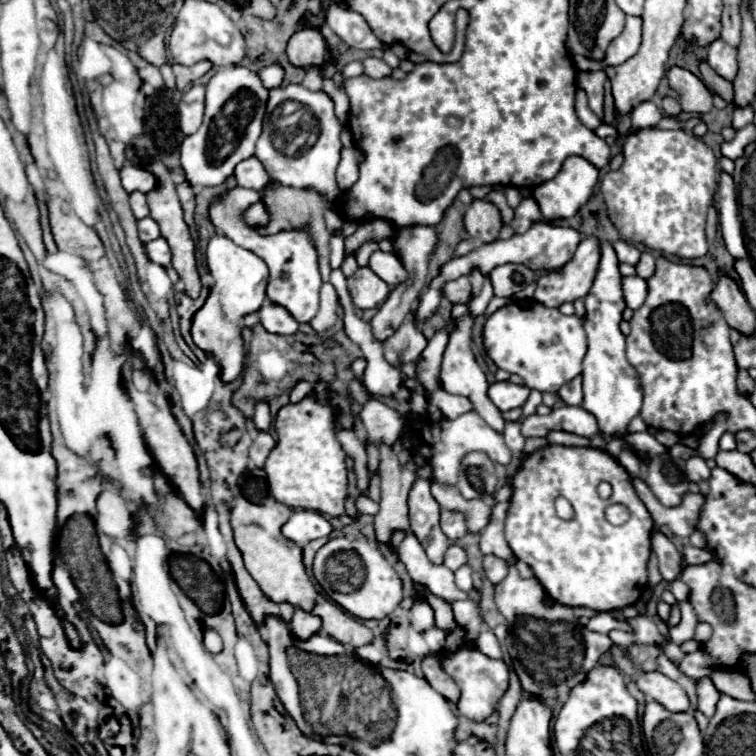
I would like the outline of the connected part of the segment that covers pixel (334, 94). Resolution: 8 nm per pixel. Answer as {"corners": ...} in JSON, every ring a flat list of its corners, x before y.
{"corners":[[324,79,324,87,322,87,332,99,334,99,334,105,336,105,336,115,338,119,342,121,342,125,348,125,348,117,350,117,350,103,348,103,348,95,344,93,344,89,338,89,334,85,332,79]]}

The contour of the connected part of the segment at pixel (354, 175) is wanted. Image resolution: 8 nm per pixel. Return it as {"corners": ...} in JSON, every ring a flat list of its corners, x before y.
{"corners":[[344,147,342,159,336,171,336,181,340,185,340,191,348,191,358,181,358,161,352,147]]}

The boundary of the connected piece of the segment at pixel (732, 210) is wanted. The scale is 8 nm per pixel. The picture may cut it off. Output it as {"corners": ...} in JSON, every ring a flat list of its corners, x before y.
{"corners":[[726,171,720,173,718,195,720,195,720,209,718,209,720,211,720,227,722,227,726,247,734,259,748,259,746,247,742,241,737,189,732,177]]}

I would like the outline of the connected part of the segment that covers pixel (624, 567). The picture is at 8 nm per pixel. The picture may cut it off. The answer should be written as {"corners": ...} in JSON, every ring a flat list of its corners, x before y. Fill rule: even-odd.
{"corners":[[546,445,530,453,520,471,512,479,512,497,506,517,506,541,512,547,516,559,524,561,534,577,544,587,546,595,556,603,568,607,590,607,594,611,620,611,628,605,634,605,648,583,646,563,652,553,650,537,654,529,654,519,648,513,646,505,640,501,632,487,632,479,628,471,604,449,594,447,566,447,566,445],[600,481,608,481,612,485,610,499,600,499,596,487],[556,497,566,497,574,507,572,519,560,519,554,511],[612,503,626,505,630,511,630,519,624,525,610,525,604,517,604,509]]}

